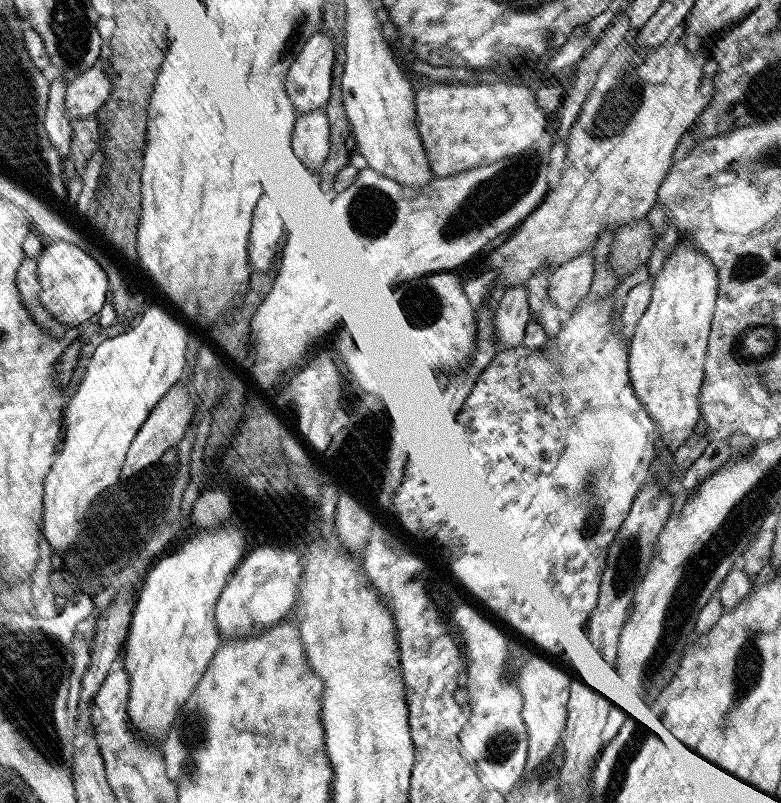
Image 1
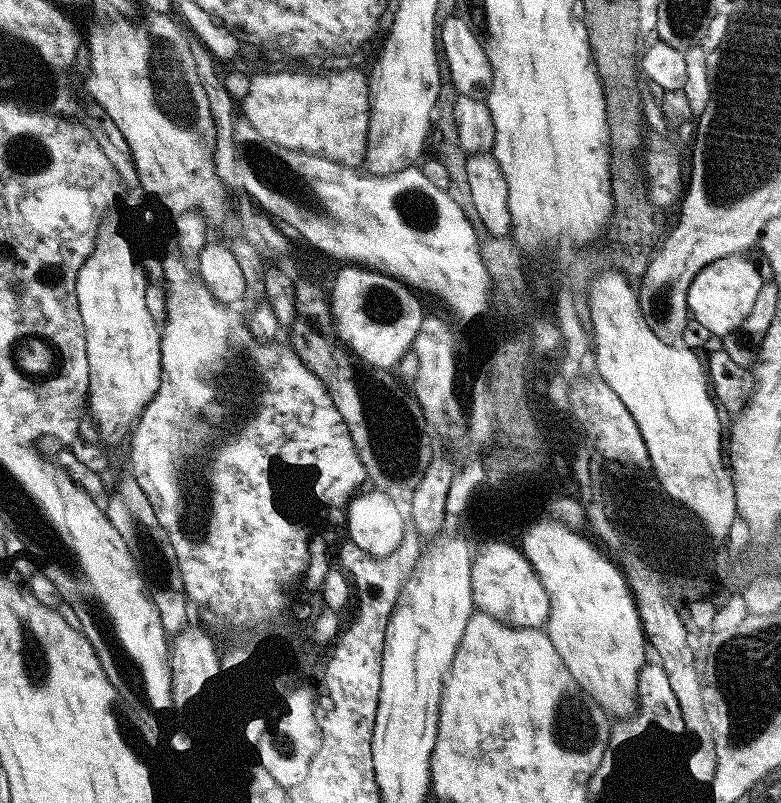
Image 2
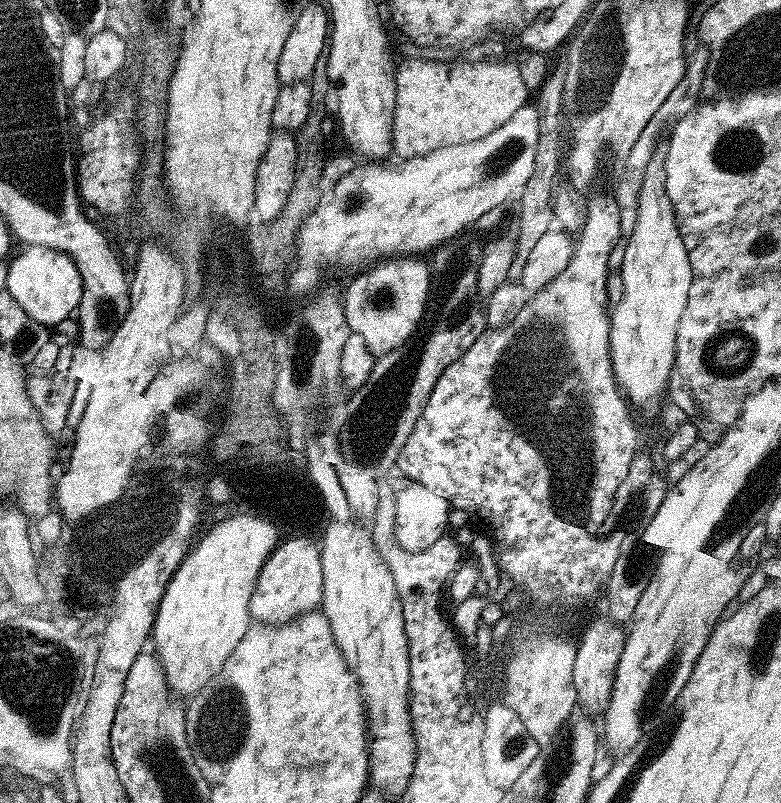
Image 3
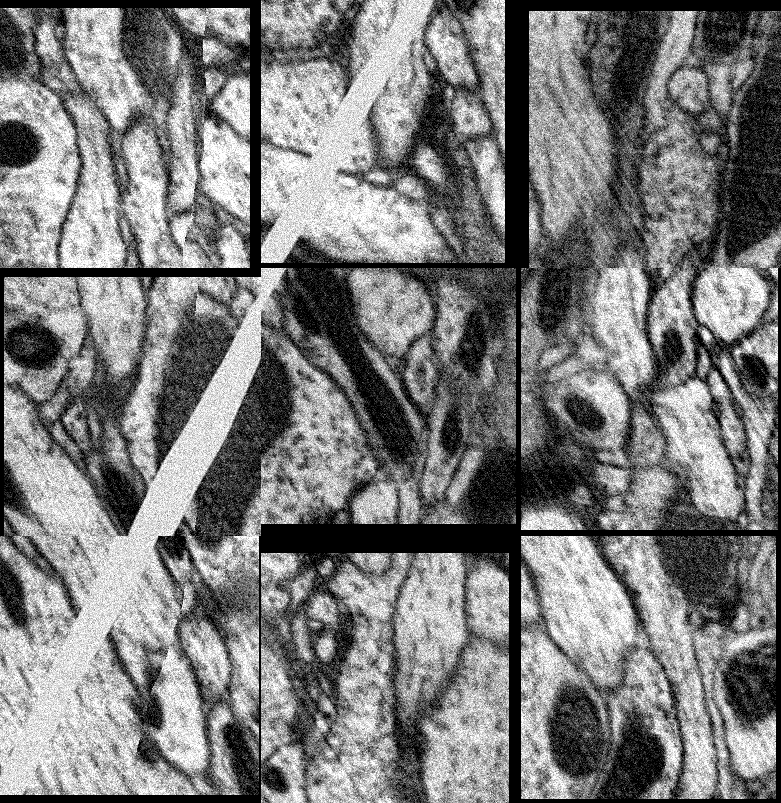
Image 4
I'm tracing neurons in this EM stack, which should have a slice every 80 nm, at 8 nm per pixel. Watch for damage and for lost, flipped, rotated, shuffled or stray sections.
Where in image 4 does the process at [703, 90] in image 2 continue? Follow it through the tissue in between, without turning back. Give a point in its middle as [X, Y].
[719, 74]

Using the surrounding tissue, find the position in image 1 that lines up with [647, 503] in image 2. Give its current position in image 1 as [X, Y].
[128, 491]

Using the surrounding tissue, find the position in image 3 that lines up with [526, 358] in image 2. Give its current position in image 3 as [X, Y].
[241, 354]

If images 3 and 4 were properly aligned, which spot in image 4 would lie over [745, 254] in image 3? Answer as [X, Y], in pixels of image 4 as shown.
[3, 246]

